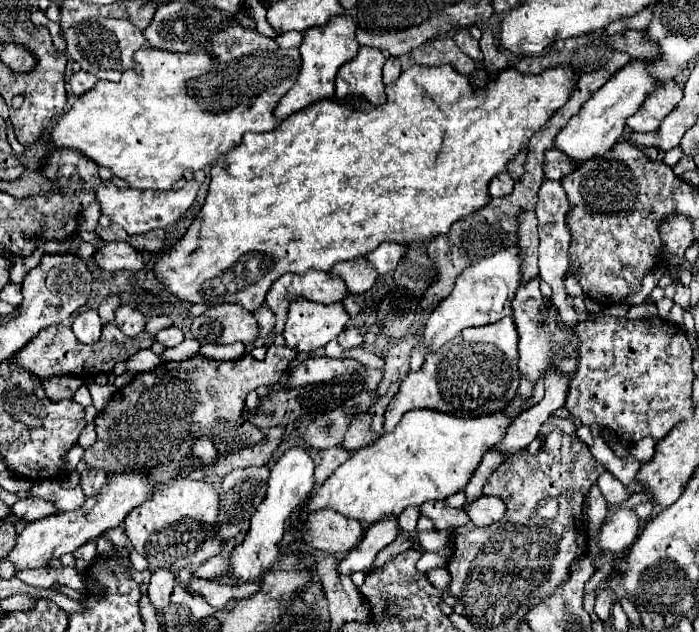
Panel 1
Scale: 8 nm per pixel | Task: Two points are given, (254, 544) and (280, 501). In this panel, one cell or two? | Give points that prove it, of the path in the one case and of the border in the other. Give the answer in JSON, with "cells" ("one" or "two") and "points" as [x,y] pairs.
{"cells":"one","points":[[271,523]]}

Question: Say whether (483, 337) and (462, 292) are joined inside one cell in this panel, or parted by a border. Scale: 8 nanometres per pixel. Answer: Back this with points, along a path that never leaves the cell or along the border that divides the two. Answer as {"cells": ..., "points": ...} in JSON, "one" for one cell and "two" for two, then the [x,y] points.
{"cells":"two","points":[[425,348],[435,351],[435,349],[440,349],[446,342],[453,340],[466,328],[486,327],[486,324],[493,324],[507,316],[513,317]]}

